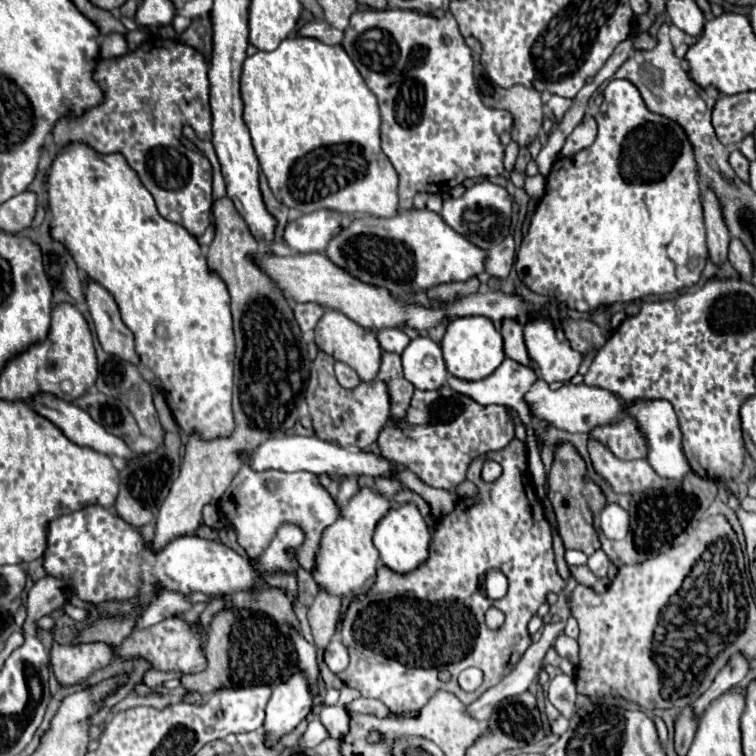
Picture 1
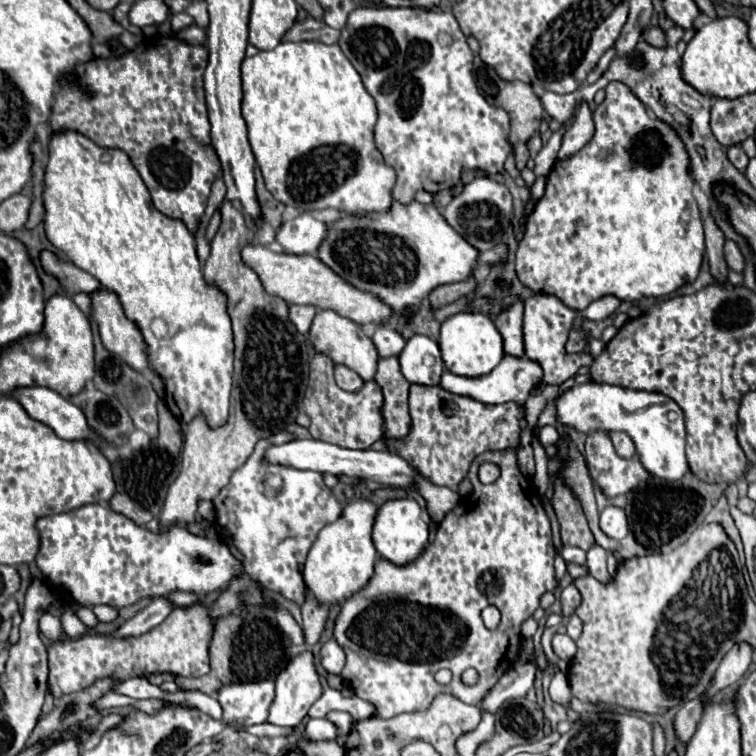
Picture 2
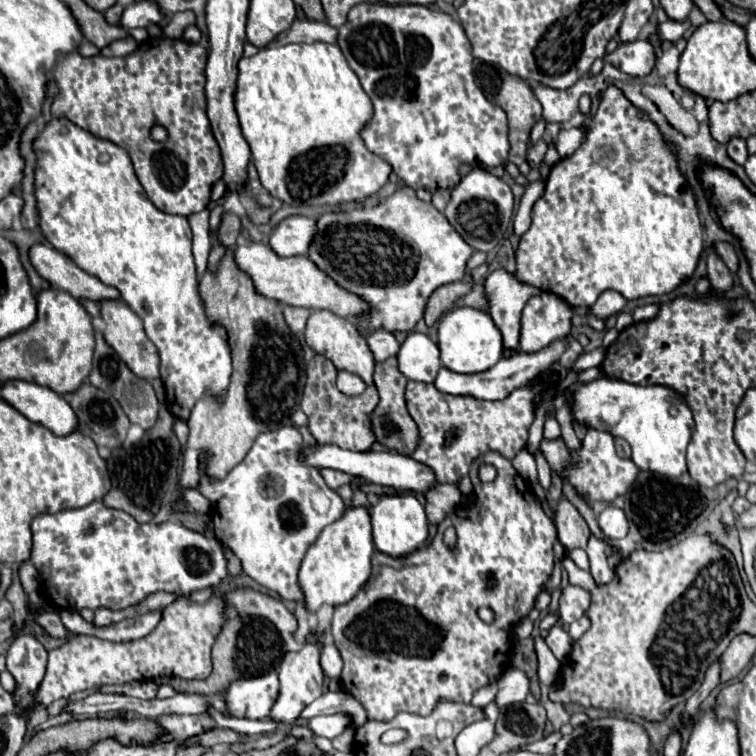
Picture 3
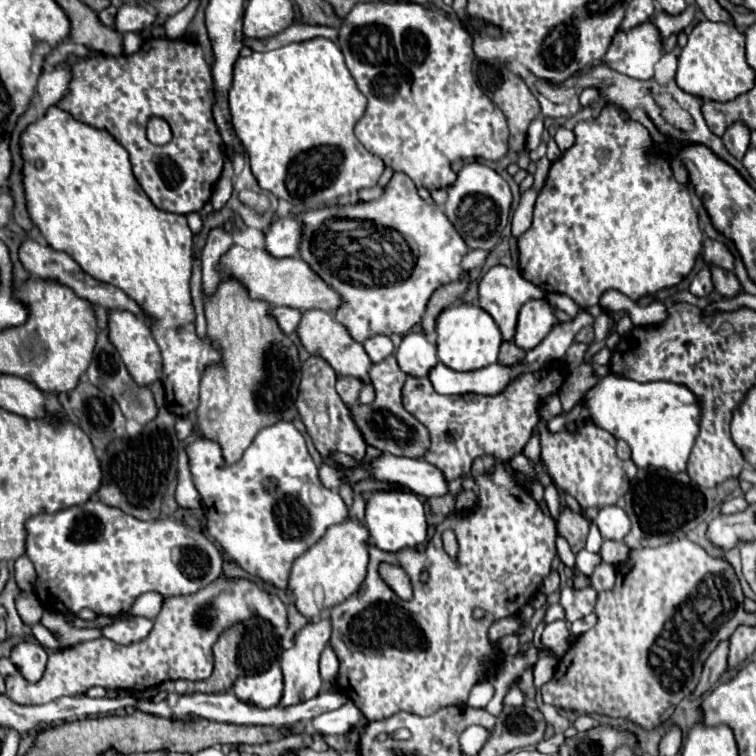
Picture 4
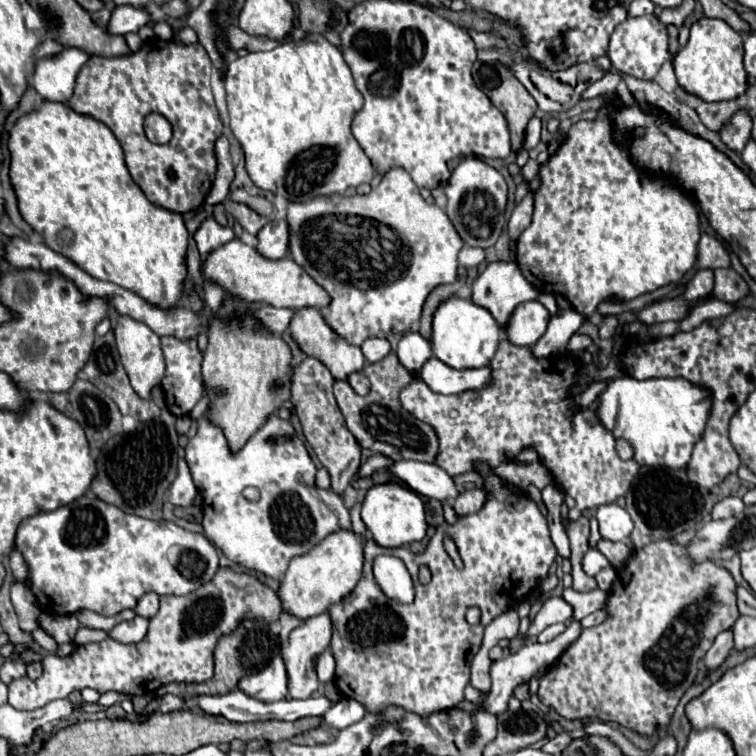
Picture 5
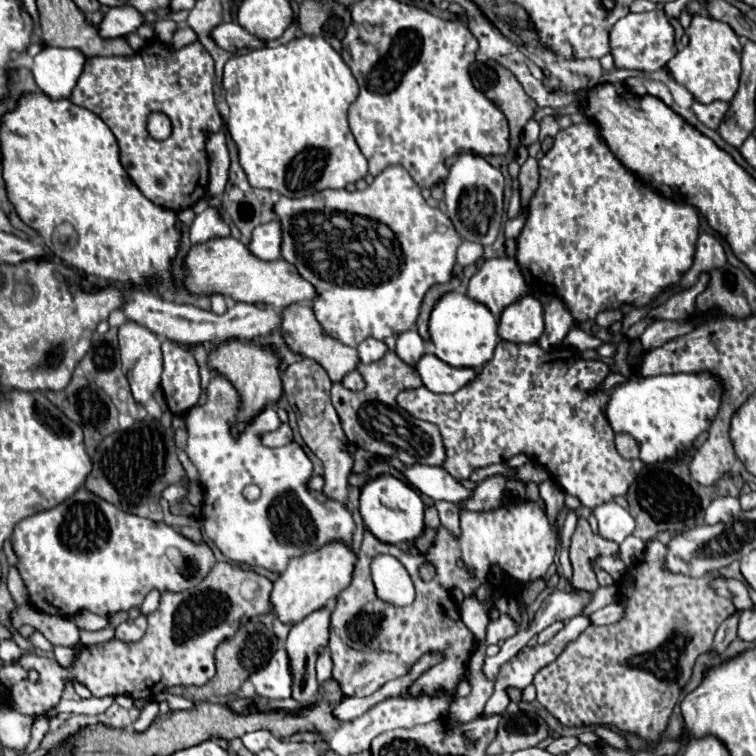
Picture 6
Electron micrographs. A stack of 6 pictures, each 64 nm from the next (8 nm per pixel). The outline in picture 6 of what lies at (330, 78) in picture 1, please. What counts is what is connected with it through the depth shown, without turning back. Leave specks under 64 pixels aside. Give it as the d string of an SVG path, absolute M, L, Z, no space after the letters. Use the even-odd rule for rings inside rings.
M300 36L276 48L234 56L224 66L222 84L230 106L228 132L238 146L240 164L252 186L300 198L328 188L346 188L368 176L368 160L348 128L348 108L356 102L358 84L342 56L322 36Z

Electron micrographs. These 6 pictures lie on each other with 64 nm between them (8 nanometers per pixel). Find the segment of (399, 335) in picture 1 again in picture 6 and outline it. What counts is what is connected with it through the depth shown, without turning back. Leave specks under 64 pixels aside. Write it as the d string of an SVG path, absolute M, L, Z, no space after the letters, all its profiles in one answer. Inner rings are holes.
M366 338L366 340L358 346L358 352L360 352L362 364L370 364L370 362L376 362L376 360L384 358L384 354L388 352L388 346L386 346L382 340Z

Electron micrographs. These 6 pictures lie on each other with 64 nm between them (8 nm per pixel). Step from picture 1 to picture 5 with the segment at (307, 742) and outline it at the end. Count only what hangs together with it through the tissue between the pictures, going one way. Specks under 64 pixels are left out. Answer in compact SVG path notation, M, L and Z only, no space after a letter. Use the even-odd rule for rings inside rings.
M340 698L340 702L336 702L320 720L322 726L328 730L340 730L340 728L348 728L356 722L360 722L364 718L366 710L360 702L352 700L352 698Z

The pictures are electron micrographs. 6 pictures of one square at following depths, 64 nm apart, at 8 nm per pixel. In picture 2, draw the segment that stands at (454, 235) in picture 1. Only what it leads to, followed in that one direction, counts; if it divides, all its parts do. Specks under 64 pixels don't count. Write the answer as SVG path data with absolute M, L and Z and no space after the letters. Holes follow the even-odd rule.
M394 202L386 214L372 212L332 222L328 238L318 250L326 266L352 286L384 300L396 314L410 308L418 310L420 302L436 286L466 280L478 264L478 254L434 206L418 202L408 206Z

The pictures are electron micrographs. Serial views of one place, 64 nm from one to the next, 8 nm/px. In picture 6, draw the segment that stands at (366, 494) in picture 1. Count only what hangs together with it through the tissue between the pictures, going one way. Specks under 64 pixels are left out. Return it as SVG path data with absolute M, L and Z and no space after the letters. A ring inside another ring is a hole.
M342 540L324 544L324 548L308 552L300 558L292 558L288 562L288 568L274 582L270 598L274 614L286 624L302 622L308 614L324 608L344 588L348 588L348 584L352 582L352 568L356 568L356 552L352 550L352 544L344 544Z

